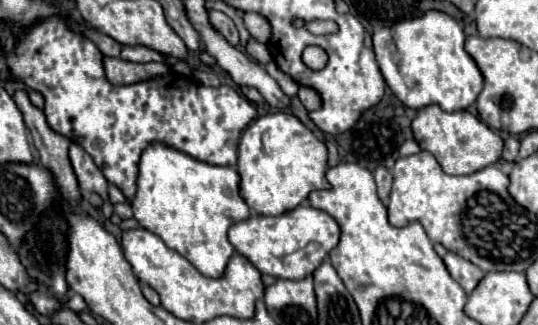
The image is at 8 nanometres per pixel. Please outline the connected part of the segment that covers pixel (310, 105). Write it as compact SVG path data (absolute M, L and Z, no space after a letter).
M300 86L298 98L300 98L300 102L304 104L306 110L316 110L316 108L320 108L320 98L318 98L318 94L316 94L312 88Z

